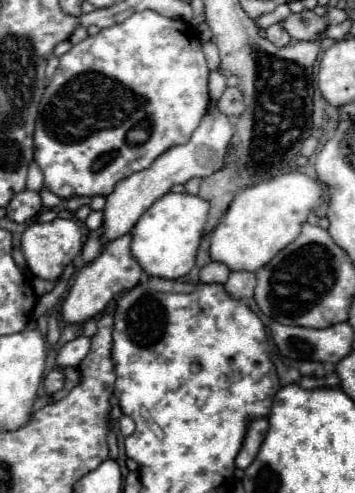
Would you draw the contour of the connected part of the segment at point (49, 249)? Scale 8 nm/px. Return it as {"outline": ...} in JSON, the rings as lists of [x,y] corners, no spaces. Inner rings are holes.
{"outline":[[[61,217],[49,223],[41,223],[41,221],[31,223],[31,227],[27,227],[21,237],[21,249],[27,259],[29,271],[35,277],[41,277],[47,281],[55,281],[63,273],[63,269],[73,261],[73,257],[81,251],[81,247],[83,247],[83,235],[77,223],[71,219],[61,219]]]}

